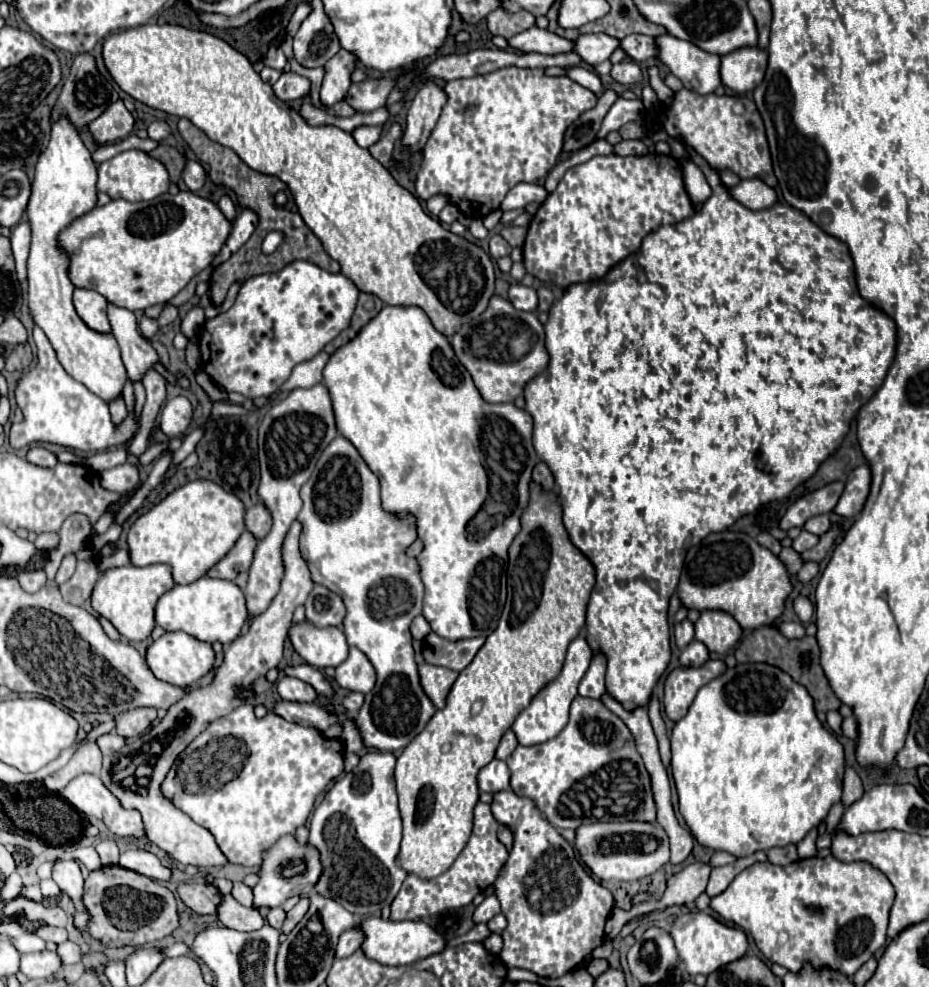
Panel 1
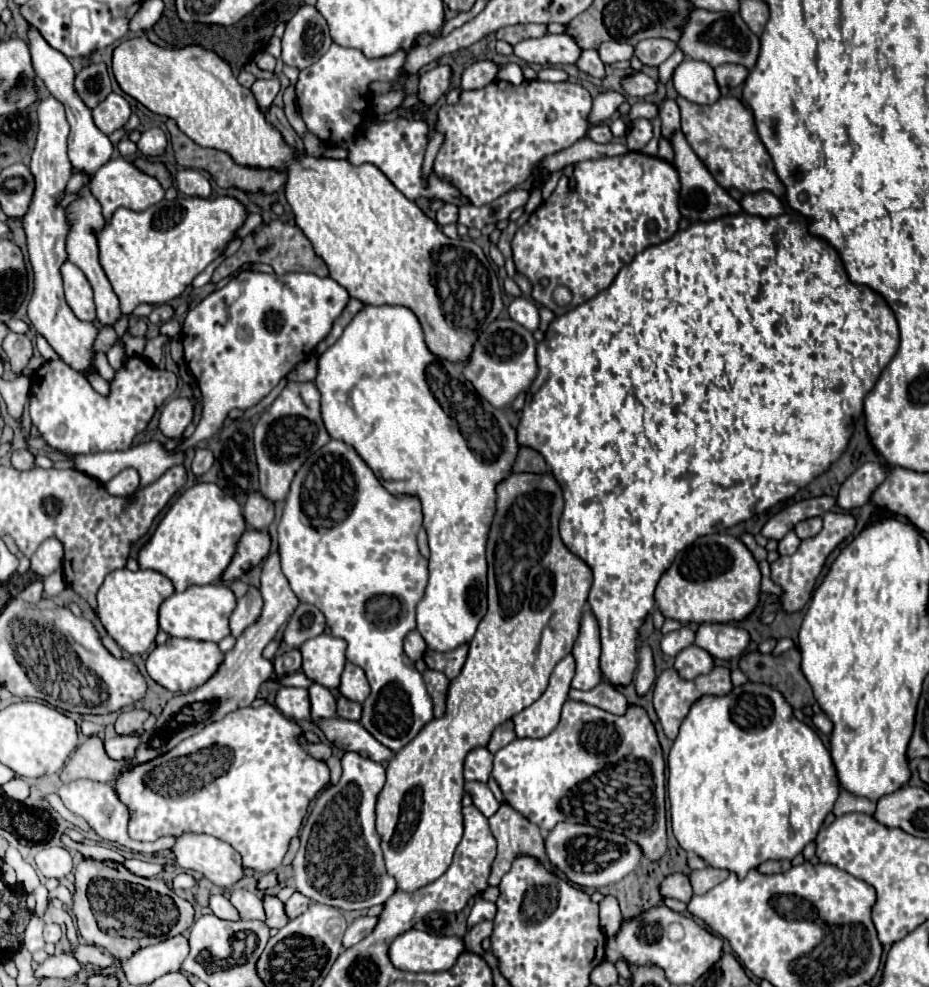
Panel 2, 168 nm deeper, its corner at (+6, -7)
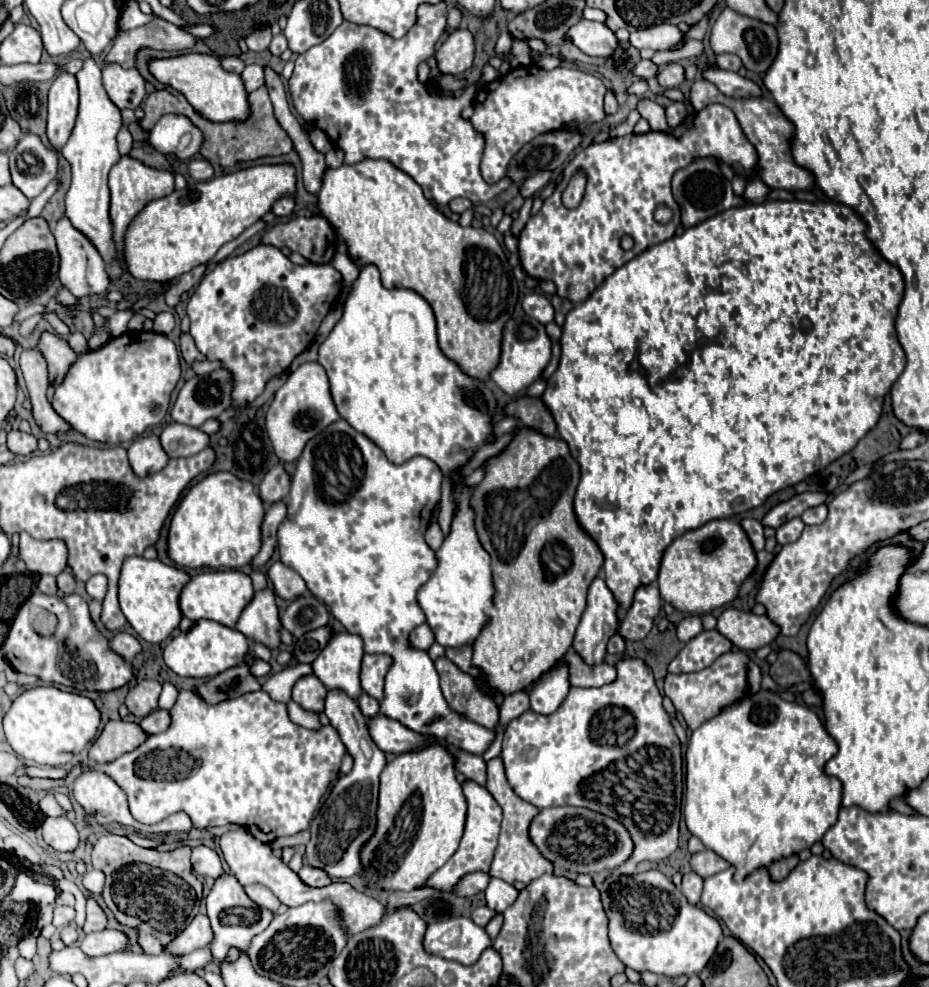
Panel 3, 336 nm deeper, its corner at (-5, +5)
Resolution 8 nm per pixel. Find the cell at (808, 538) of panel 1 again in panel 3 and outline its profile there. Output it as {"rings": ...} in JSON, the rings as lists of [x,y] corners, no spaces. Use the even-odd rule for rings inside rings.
{"rings":[[[792,518],[786,524],[782,524],[776,530],[776,540],[778,544],[788,544],[788,542],[796,542],[800,538],[800,532],[804,530],[804,522],[800,518]]]}

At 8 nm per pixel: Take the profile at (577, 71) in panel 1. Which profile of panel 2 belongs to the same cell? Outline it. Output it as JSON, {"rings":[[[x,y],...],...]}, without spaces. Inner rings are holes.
{"rings":[[[543,68],[539,70],[539,80],[547,80],[547,82],[565,82],[569,80],[567,72],[561,68]]]}

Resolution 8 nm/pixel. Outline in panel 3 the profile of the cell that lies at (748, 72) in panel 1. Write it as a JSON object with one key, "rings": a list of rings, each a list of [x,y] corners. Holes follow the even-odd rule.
{"rings":[[[718,54],[716,56],[716,66],[722,68],[722,70],[732,70],[732,72],[738,72],[742,68],[740,58],[736,54]]]}

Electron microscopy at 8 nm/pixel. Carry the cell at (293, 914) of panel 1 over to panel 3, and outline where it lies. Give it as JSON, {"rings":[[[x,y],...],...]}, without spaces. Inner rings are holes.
{"rings":[[[304,864],[304,866],[300,868],[298,876],[300,876],[308,886],[316,886],[316,888],[332,882],[330,876],[328,876],[322,868],[314,868],[314,866],[308,866],[308,864]]]}

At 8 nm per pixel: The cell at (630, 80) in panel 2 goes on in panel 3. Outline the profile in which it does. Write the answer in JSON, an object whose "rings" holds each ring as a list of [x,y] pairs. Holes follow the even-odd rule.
{"rings":[[[666,64],[658,74],[662,88],[676,88],[684,82],[684,68],[680,64]]]}

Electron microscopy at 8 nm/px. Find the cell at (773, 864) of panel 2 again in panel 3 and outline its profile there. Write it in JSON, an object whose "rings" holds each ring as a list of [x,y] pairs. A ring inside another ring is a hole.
{"rings":[[[790,856],[790,858],[784,858],[784,860],[778,860],[774,862],[772,866],[768,866],[768,872],[770,872],[770,878],[772,880],[784,880],[798,864],[798,856]]]}

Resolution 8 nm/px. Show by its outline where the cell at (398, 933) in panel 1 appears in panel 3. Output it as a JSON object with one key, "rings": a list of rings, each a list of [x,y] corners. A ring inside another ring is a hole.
{"rings":[[[450,918],[448,922],[430,924],[424,938],[424,948],[430,954],[456,960],[466,966],[474,964],[490,946],[492,938],[470,918]]]}

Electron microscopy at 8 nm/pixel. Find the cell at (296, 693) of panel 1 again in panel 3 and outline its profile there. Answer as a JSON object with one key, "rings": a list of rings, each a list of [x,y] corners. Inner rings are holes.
{"rings":[[[312,674],[312,676],[302,676],[292,690],[292,700],[300,704],[304,710],[320,714],[324,710],[324,700],[326,700],[326,686]]]}

